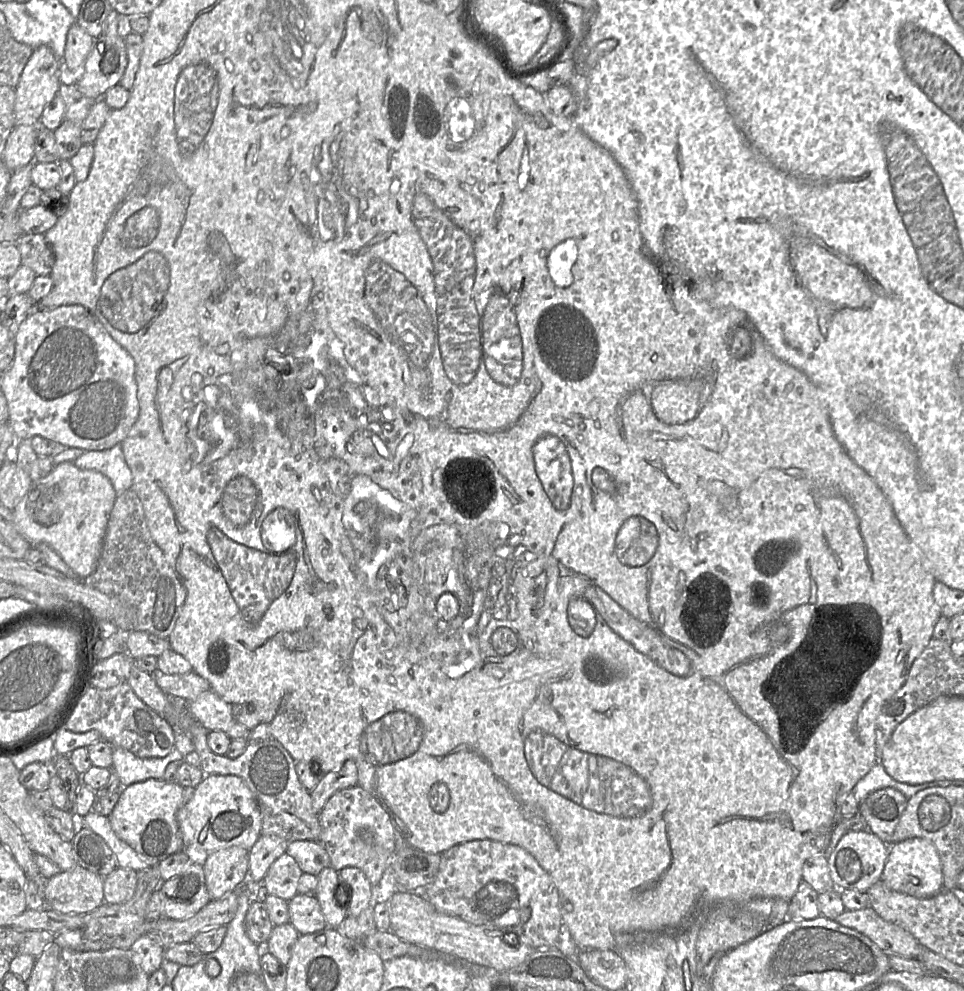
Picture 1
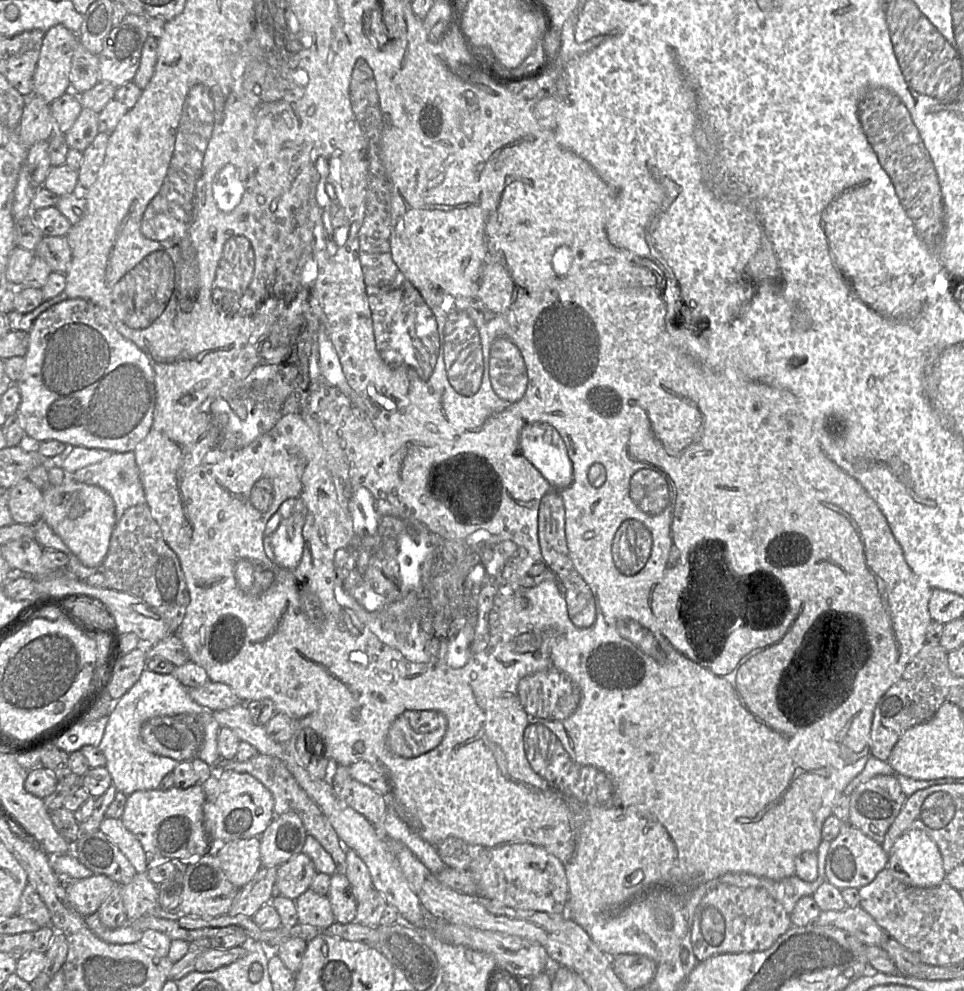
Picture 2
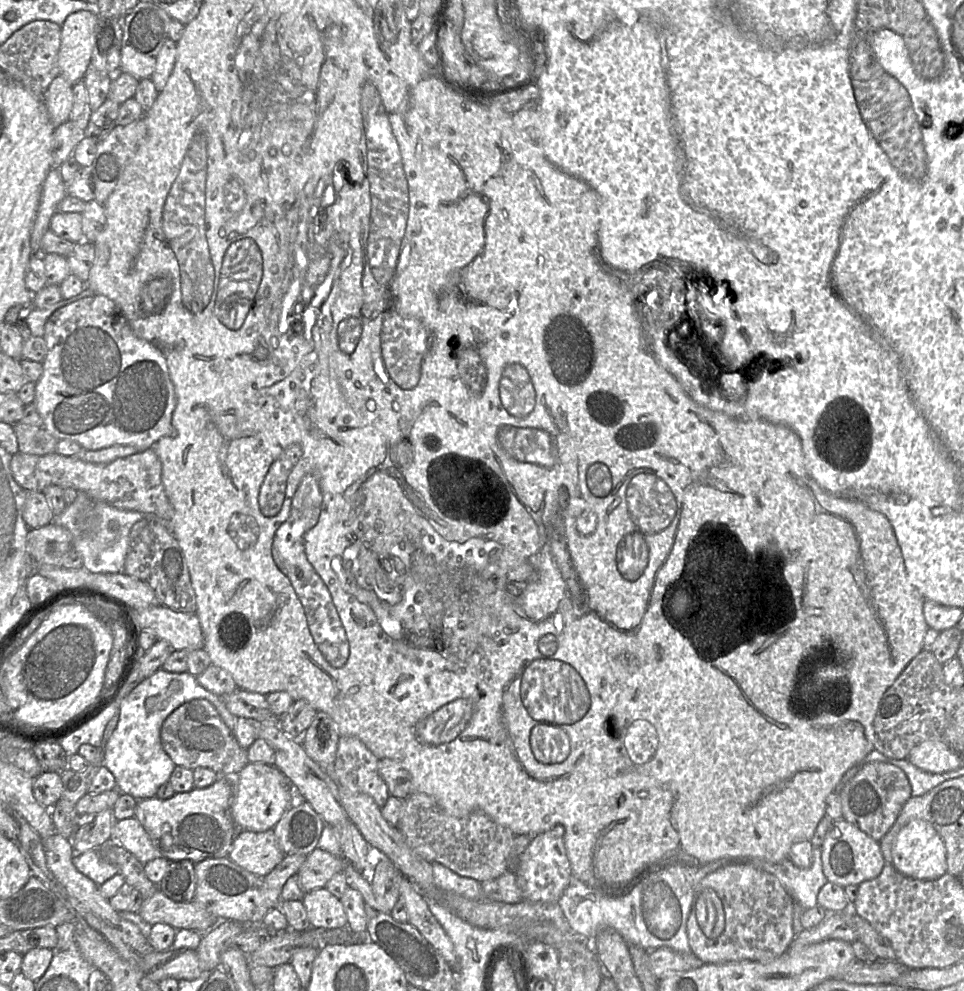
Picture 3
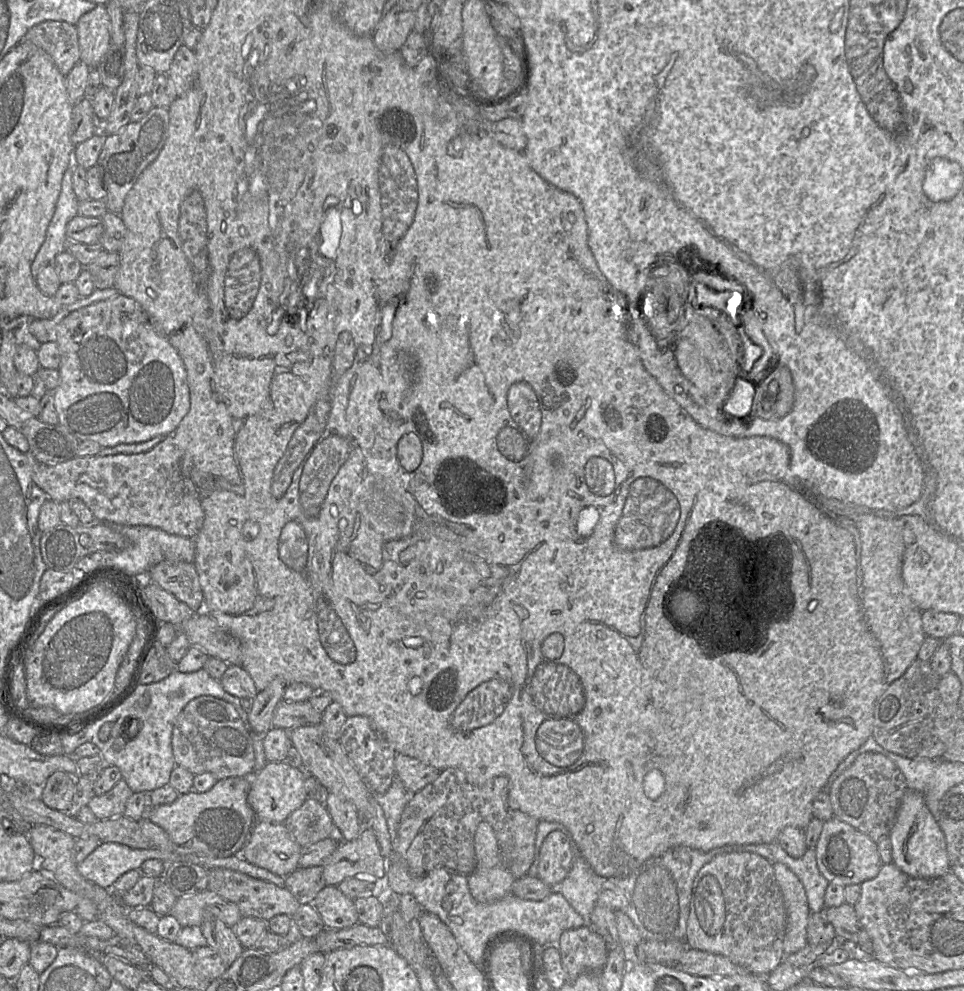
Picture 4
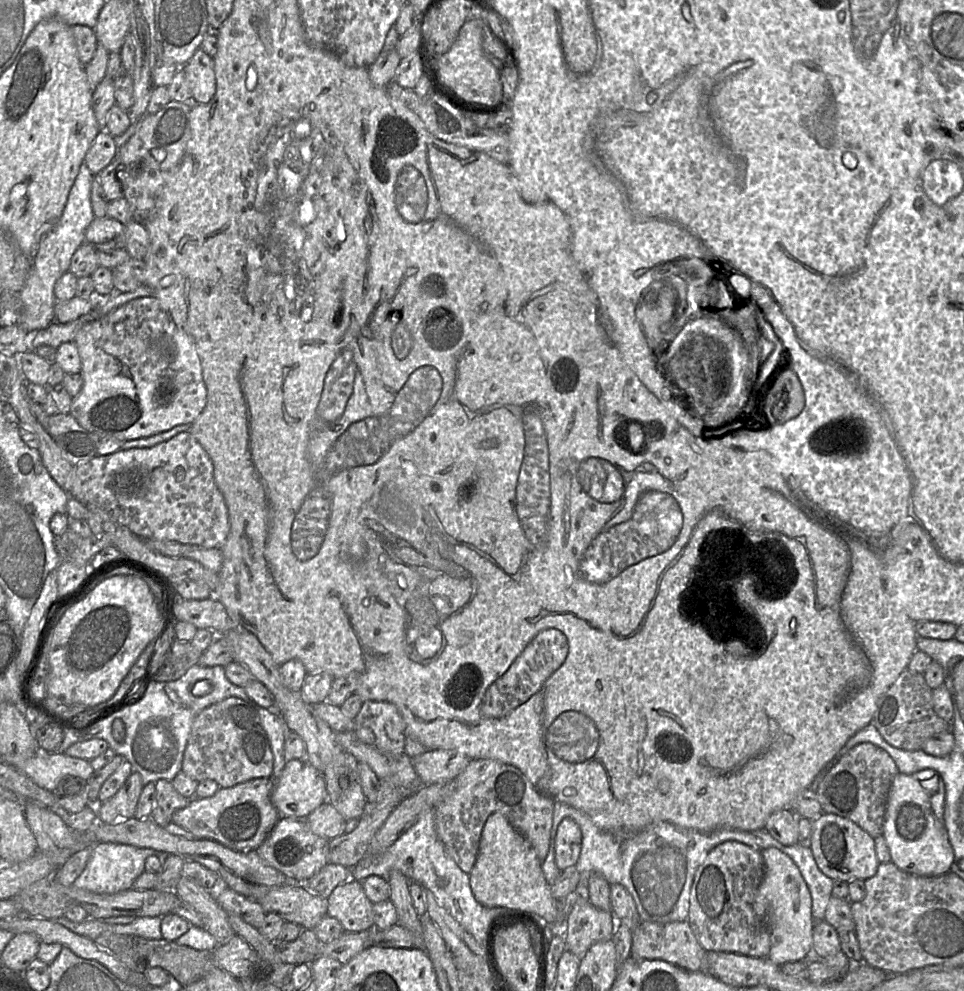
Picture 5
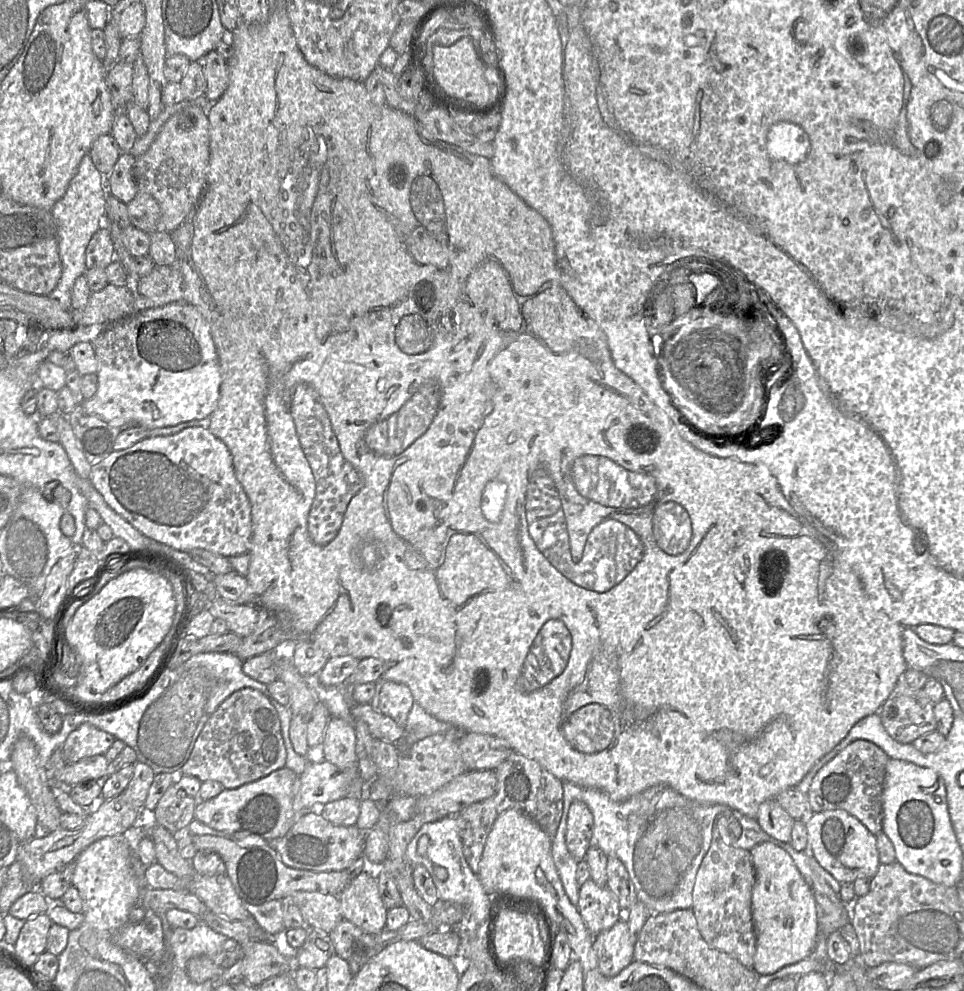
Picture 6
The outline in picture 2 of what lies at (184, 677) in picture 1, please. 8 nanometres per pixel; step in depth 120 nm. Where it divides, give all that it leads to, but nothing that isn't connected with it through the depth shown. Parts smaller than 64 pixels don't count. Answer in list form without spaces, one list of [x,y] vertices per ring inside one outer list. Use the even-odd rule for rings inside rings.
[[[209,680],[206,684],[200,687],[194,687],[194,688],[187,688],[188,693],[190,697],[199,703],[200,705],[209,708],[212,711],[218,711],[218,710],[225,710],[228,708],[231,708],[239,703],[247,703],[247,702],[242,702],[240,698],[234,693],[234,691],[226,684],[220,683],[220,682],[213,682]]]

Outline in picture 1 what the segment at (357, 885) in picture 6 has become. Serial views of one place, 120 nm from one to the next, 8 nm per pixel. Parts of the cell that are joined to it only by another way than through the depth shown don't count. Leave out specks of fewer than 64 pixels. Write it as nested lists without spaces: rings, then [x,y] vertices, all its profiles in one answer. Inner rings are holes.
[[[296,894],[288,901],[289,923],[300,935],[320,932],[327,927],[315,896]]]

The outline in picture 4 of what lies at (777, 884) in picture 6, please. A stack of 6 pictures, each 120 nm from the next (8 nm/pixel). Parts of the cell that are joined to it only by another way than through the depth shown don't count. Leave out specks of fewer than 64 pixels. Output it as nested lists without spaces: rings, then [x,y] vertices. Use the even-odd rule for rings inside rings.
[[[772,864],[776,881],[781,889],[787,914],[783,940],[784,956],[798,952],[807,942],[807,925],[810,917],[805,888],[798,876],[785,864]]]

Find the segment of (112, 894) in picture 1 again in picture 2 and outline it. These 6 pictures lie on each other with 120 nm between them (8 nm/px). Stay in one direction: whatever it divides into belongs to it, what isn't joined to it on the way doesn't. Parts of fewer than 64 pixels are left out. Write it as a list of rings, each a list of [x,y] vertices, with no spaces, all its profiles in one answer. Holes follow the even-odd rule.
[[[137,873],[131,882],[121,886],[122,901],[128,920],[144,915],[160,918],[180,916],[177,912],[167,912],[160,907],[157,886],[146,873]]]

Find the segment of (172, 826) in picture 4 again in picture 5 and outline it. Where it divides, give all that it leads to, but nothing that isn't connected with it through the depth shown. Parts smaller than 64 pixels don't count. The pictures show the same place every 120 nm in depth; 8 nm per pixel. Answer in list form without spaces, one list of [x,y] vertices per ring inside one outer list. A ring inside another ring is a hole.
[[[255,778],[239,783],[233,787],[220,788],[213,796],[193,798],[189,804],[173,813],[172,823],[191,832],[198,839],[214,840],[235,851],[254,850],[259,847],[270,834],[277,821],[281,818],[271,802],[274,778]]]

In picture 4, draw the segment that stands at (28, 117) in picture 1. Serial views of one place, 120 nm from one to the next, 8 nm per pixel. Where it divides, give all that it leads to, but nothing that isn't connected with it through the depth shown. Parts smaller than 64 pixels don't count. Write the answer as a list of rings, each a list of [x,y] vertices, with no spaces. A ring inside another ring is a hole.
[[[99,4],[81,16],[76,24],[80,62],[96,68],[112,44],[110,20],[105,4]]]

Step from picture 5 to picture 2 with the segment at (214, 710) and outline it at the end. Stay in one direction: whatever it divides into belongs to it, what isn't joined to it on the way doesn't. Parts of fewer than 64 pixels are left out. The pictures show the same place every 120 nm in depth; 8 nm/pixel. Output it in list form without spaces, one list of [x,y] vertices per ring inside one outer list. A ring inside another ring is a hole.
[[[193,714],[156,716],[143,723],[140,735],[154,754],[184,762],[197,756],[204,740],[204,728]]]

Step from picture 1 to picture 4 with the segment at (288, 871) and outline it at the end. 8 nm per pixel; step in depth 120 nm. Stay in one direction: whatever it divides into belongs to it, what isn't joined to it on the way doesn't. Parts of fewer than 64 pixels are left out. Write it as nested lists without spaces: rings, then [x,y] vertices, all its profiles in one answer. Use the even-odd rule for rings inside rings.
[[[364,826],[356,839],[341,842],[322,868],[326,886],[337,886],[352,877],[383,878],[386,859],[374,831]]]

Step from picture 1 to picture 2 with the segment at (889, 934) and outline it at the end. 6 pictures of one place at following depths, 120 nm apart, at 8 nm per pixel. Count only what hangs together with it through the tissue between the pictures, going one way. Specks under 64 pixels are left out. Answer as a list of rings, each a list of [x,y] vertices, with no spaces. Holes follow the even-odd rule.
[[[847,906],[840,911],[821,911],[818,918],[811,924],[844,930],[865,946],[881,946],[888,938],[891,938],[874,918],[860,906]]]

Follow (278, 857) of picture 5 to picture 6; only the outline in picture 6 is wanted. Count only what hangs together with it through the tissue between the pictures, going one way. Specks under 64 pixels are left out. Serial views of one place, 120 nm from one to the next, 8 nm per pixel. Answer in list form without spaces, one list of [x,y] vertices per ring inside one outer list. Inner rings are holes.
[[[305,812],[299,820],[292,824],[286,834],[276,841],[274,849],[281,861],[288,867],[314,872],[341,872],[363,856],[366,833],[356,826],[334,825],[319,814]]]

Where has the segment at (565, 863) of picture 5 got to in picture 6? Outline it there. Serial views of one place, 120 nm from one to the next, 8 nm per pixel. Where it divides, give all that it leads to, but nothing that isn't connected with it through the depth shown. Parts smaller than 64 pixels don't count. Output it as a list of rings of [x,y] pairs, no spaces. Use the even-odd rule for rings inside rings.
[[[574,801],[570,806],[566,845],[571,856],[579,863],[585,859],[593,834],[594,819],[588,806],[582,801]]]

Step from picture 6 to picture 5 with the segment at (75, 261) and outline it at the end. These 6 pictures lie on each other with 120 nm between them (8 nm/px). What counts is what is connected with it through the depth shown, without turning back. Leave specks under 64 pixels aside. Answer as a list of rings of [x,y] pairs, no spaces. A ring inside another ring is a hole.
[[[83,162],[71,187],[58,224],[44,237],[32,259],[31,271],[24,288],[19,293],[20,310],[17,313],[5,311],[12,324],[26,331],[44,329],[55,321],[54,307],[58,301],[54,293],[55,283],[65,272],[69,271],[71,258],[75,251],[85,243],[85,231],[95,218],[90,199],[93,179],[94,174]]]

